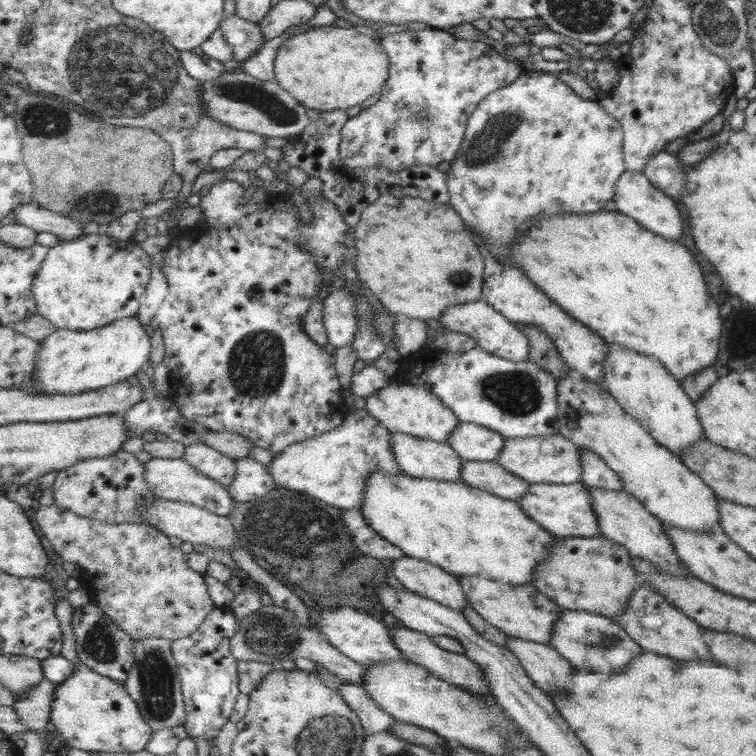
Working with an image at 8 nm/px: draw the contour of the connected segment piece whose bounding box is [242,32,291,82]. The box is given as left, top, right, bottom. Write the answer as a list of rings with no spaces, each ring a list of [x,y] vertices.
[[[284,32],[281,36],[276,36],[268,41],[266,40],[257,53],[243,62],[243,70],[259,80],[275,81],[275,58],[277,58],[277,52],[279,52],[281,44],[290,36],[290,34]]]

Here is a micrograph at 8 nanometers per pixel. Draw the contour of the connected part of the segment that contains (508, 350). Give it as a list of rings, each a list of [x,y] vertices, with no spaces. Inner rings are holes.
[[[487,300],[451,306],[451,308],[445,310],[445,314],[438,320],[449,331],[471,335],[477,340],[478,346],[487,349],[487,352],[494,353],[499,357],[505,357],[506,360],[532,362],[529,337],[521,329],[517,328],[515,321],[509,320],[503,313],[497,311],[495,307],[487,303]]]

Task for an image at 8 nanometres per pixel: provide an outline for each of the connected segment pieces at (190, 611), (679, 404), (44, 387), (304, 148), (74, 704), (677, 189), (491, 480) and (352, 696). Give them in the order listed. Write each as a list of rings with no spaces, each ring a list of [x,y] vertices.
[[[50,499],[42,501],[36,512],[36,522],[55,552],[67,562],[80,566],[80,586],[89,591],[93,602],[105,611],[117,626],[133,640],[165,638],[183,639],[199,631],[204,620],[215,608],[215,602],[205,584],[205,574],[189,568],[187,555],[171,546],[169,536],[149,524],[105,524],[87,516],[79,516]]]
[[[607,343],[608,356],[604,361],[604,382],[606,392],[614,396],[623,407],[623,412],[634,418],[659,445],[676,456],[697,442],[705,440],[693,401],[655,360]]]
[[[139,316],[88,331],[59,329],[41,341],[43,348],[34,373],[38,386],[36,395],[77,395],[122,383],[139,370],[145,370],[154,352],[151,340]]]
[[[331,110],[331,112],[319,113],[319,118],[313,120],[302,134],[289,136],[289,144],[282,150],[291,166],[300,168],[310,177],[319,177],[324,182],[324,195],[327,199],[337,204],[341,209],[341,215],[346,216],[347,224],[356,229],[363,211],[371,206],[381,195],[391,194],[397,197],[413,196],[437,203],[449,203],[451,191],[449,191],[449,173],[439,170],[437,167],[415,165],[401,172],[393,172],[385,166],[371,168],[349,168],[339,157],[339,140],[341,140],[341,128],[349,117],[346,110]]]
[[[67,598],[57,602],[57,616],[63,630],[63,648],[59,655],[75,663],[75,674],[65,682],[57,683],[57,700],[53,702],[50,720],[67,747],[91,752],[141,752],[153,736],[153,727],[143,717],[139,703],[129,695],[125,682],[103,676],[79,660],[72,628],[73,611],[75,608]]]
[[[659,152],[643,164],[643,174],[655,188],[675,201],[681,200],[688,166],[676,154]]]
[[[467,460],[463,462],[463,482],[496,496],[519,501],[532,488],[531,482],[507,471],[497,461]]]
[[[340,681],[340,693],[347,701],[347,704],[361,718],[361,723],[365,727],[365,736],[387,731],[397,723],[395,717],[387,710],[383,709],[365,687]]]

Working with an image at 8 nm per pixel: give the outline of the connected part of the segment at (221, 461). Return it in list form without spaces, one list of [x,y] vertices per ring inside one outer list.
[[[207,443],[187,445],[183,459],[224,486],[230,486],[237,476],[237,460]]]

